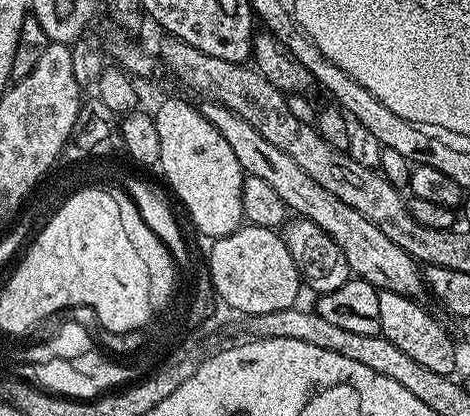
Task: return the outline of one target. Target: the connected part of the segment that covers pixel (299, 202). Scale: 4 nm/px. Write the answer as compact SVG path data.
M205 100L199 111L203 118L207 118L207 122L211 122L211 126L215 126L215 130L219 130L219 134L223 134L223 138L227 138L227 146L231 146L235 158L239 158L242 172L255 178L263 178L263 182L267 182L267 186L271 186L271 190L279 194L290 213L296 214L300 219L315 222L319 230L333 239L335 246L343 250L343 258L347 258L347 266L356 279L365 280L372 288L383 292L414 298L426 291L423 268L418 261L408 256L399 246L395 246L395 242L391 242L391 238L387 238L387 234L383 234L379 226L367 222L367 218L363 218L359 210L351 210L347 202L339 202L339 198L335 198L335 194L330 194L328 190L323 190L323 186L319 186L315 178L307 178L306 172L299 170L299 165L288 154L283 154L279 146L271 146L271 142L267 142L267 138L263 138L263 134L259 134L259 130L255 130L251 122L239 118L239 114L227 110L227 106L216 104L214 100Z

